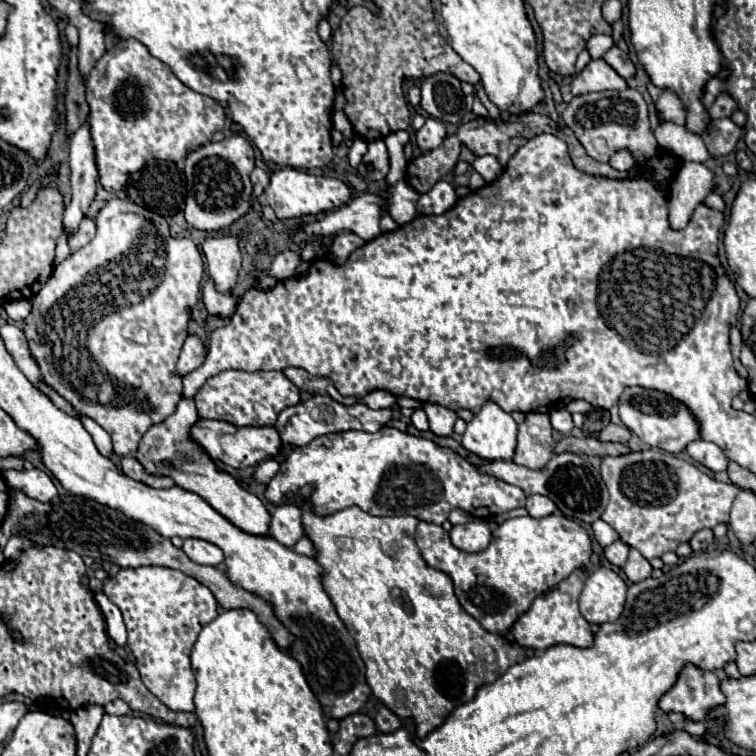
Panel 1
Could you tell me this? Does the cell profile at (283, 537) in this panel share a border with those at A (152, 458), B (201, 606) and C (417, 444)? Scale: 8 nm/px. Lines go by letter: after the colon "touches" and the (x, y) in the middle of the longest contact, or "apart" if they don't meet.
A: touches (268, 523)
B: apart
C: touches (286, 503)

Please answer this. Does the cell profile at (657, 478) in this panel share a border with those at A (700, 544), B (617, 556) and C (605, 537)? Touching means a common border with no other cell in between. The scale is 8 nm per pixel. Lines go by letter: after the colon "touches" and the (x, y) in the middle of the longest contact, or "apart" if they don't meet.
A: touches (699, 531)
B: touches (625, 542)
C: touches (611, 526)

